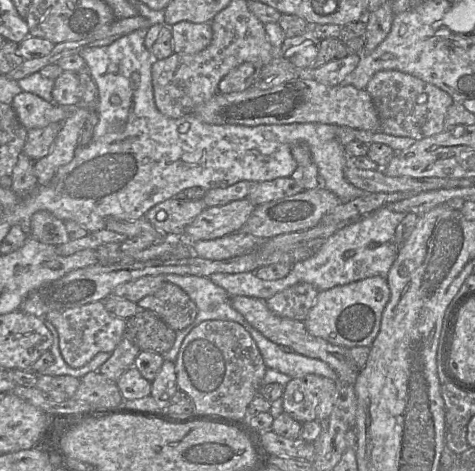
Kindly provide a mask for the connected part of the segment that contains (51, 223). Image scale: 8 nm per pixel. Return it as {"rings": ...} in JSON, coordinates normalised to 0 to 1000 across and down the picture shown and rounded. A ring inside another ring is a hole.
{"rings":[[[78,448],[59,471],[59,497],[80,512],[122,522],[147,512],[137,473],[101,448]]]}

